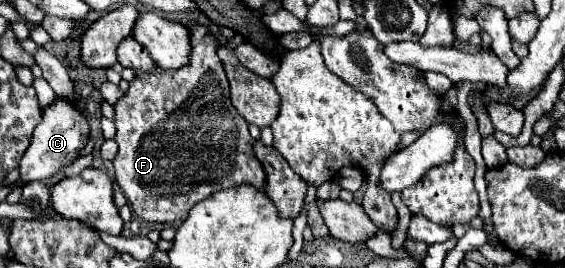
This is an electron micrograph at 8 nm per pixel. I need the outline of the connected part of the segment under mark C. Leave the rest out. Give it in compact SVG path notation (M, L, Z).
M56 99L50 107L46 107L42 111L42 123L34 129L30 147L26 149L26 153L20 161L20 177L24 181L46 179L46 177L54 175L60 167L70 165L78 157L78 151L88 143L88 133L90 133L88 121L78 111L78 107Z

